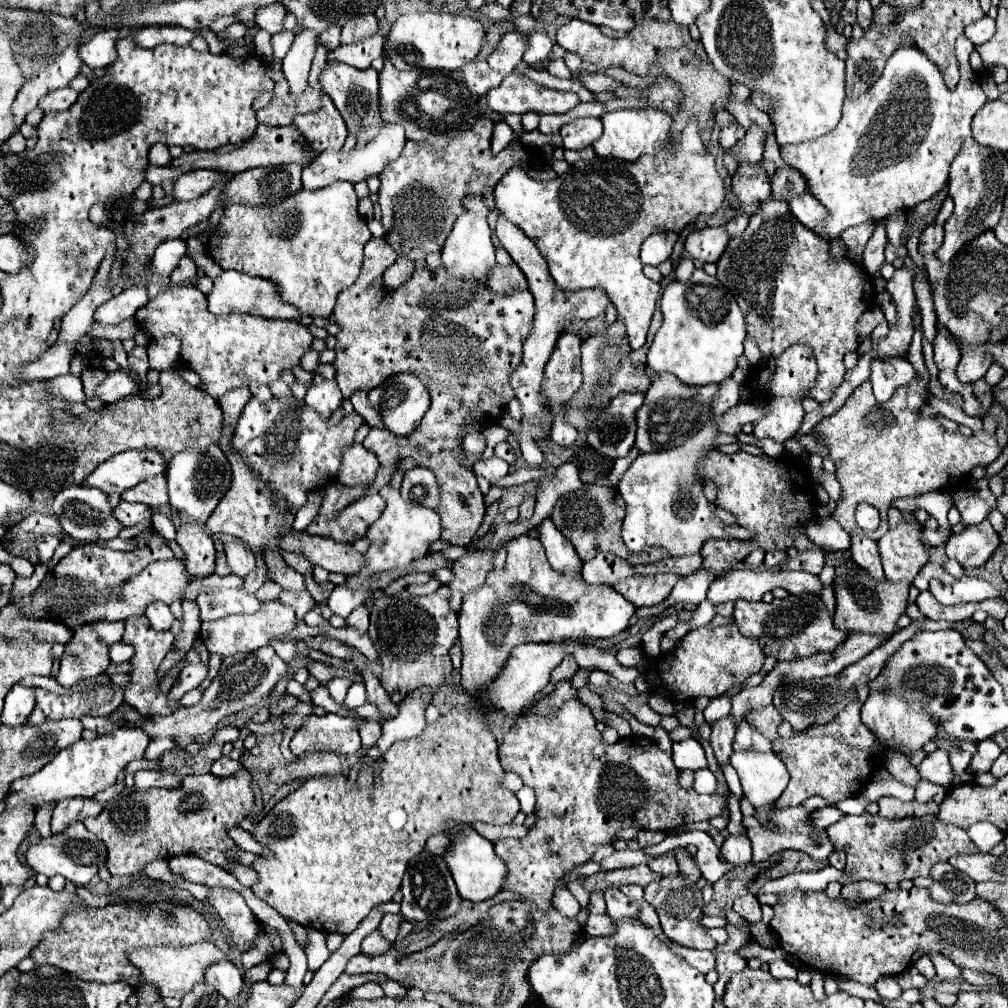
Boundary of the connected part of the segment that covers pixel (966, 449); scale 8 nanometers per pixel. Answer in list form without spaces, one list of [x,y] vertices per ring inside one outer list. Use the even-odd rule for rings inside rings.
[[[917,376],[913,382],[897,388],[887,402],[877,402],[871,392],[871,382],[861,384],[855,388],[855,392],[847,398],[843,408],[835,412],[829,418],[823,418],[813,434],[819,434],[829,448],[829,458],[833,460],[836,467],[836,477],[841,484],[841,500],[835,508],[835,520],[849,532],[861,532],[861,528],[855,522],[855,510],[859,504],[871,504],[881,514],[881,526],[875,532],[865,532],[871,540],[879,540],[885,534],[885,520],[887,510],[893,498],[905,498],[905,496],[921,496],[933,490],[947,490],[963,486],[965,478],[969,478],[969,472],[977,466],[989,466],[1001,456],[1001,446],[997,442],[995,434],[989,434],[985,430],[973,432],[971,436],[963,436],[957,430],[947,430],[941,426],[933,416],[921,416],[921,408],[925,406],[925,394],[927,386],[921,376]]]

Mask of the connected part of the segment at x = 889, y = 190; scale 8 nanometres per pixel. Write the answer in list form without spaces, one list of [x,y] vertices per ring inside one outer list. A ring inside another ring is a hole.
[[[959,36],[956,40],[955,56],[959,60],[961,80],[953,92],[945,88],[941,72],[933,62],[929,62],[929,58],[921,50],[913,46],[903,46],[893,52],[893,56],[885,64],[883,74],[867,92],[859,96],[847,92],[843,102],[843,118],[835,130],[815,140],[781,146],[781,158],[785,160],[785,164],[797,168],[803,174],[809,192],[829,212],[829,218],[815,228],[817,236],[825,240],[835,240],[843,230],[851,226],[875,218],[883,220],[893,210],[907,212],[917,204],[933,198],[945,186],[949,176],[949,164],[957,156],[963,140],[971,136],[973,116],[987,102],[987,96],[981,90],[979,76],[969,66],[969,54],[973,52],[973,44],[965,36]]]

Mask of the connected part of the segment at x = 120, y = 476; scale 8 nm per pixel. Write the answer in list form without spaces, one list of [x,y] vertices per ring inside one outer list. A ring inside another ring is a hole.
[[[143,450],[143,452],[121,452],[107,462],[99,464],[91,476],[87,476],[85,484],[87,488],[99,488],[105,494],[111,492],[125,492],[131,486],[165,472],[165,460],[155,450]]]

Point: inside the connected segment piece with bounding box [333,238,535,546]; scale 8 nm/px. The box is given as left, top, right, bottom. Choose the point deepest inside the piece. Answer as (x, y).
(464, 340)

